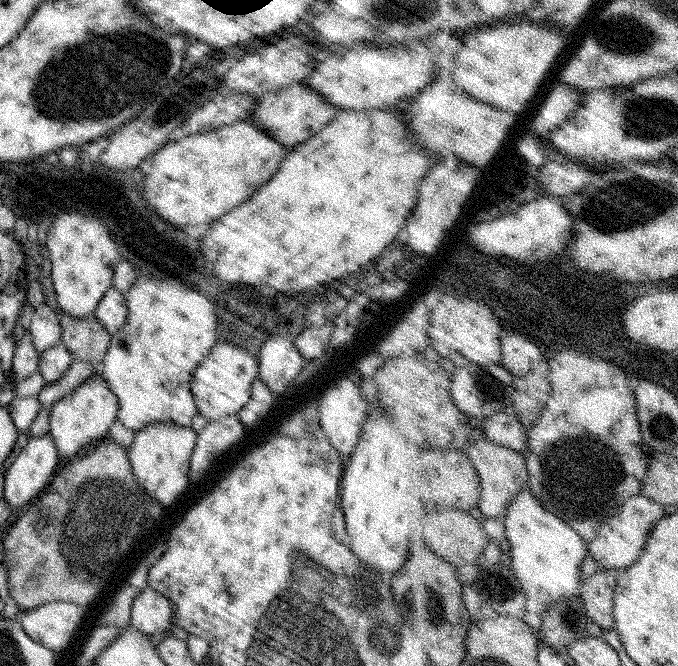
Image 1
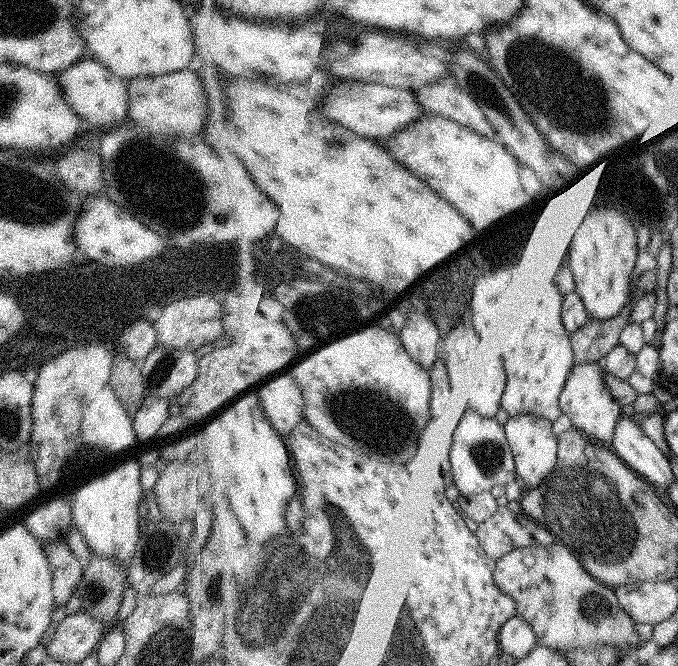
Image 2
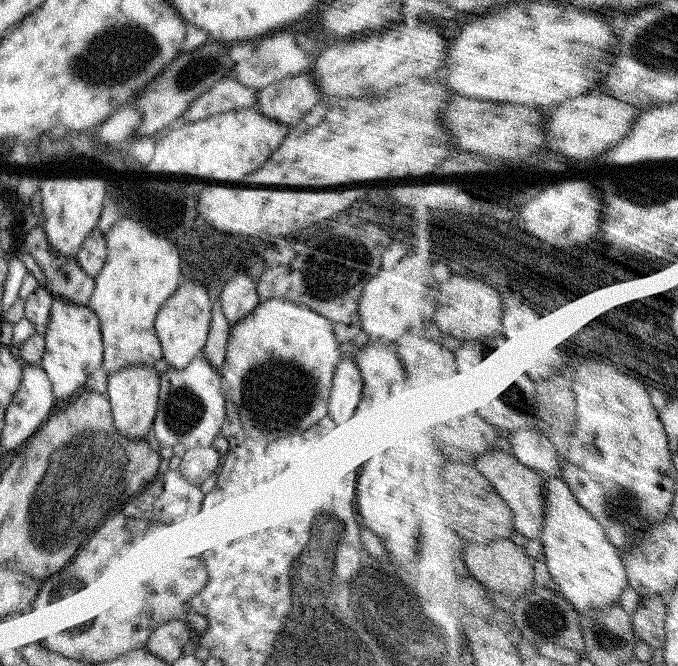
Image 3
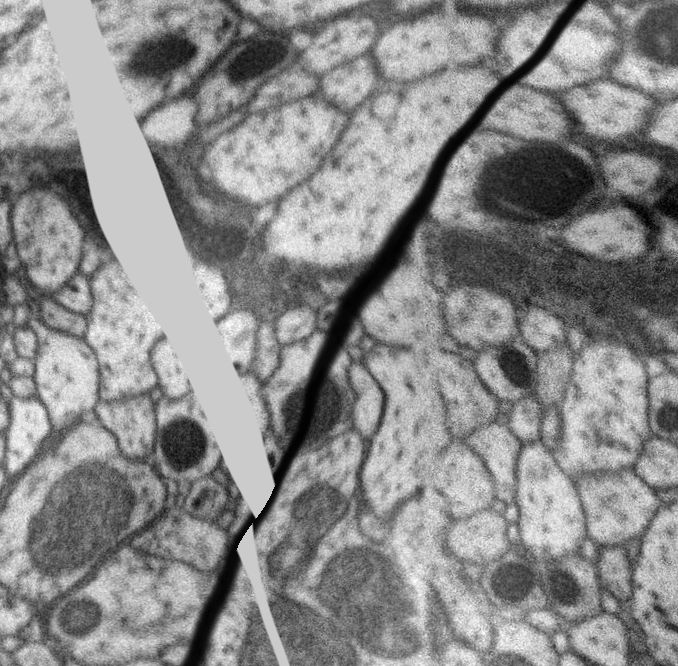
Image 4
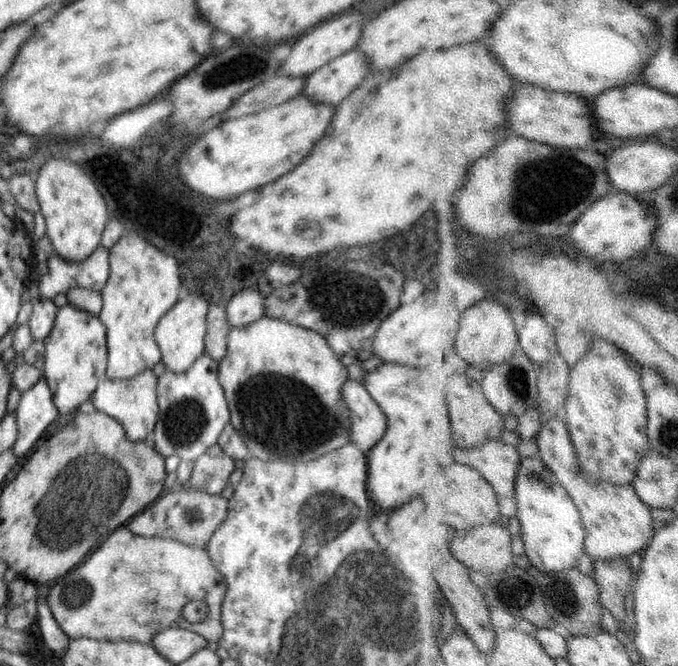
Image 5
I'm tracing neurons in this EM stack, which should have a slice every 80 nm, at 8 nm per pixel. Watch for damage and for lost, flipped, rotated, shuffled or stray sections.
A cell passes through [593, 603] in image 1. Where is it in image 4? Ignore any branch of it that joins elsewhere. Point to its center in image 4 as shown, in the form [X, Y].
[617, 573]

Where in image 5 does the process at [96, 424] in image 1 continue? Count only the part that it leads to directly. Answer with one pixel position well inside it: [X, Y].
[77, 353]

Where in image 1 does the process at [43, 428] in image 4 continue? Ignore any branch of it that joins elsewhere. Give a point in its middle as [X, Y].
[30, 476]

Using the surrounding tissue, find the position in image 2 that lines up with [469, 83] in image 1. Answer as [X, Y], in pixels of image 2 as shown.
[191, 56]

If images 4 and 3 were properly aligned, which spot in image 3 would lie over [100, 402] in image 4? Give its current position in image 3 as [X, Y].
[102, 365]

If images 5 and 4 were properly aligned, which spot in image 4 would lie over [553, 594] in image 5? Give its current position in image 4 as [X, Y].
[555, 577]

